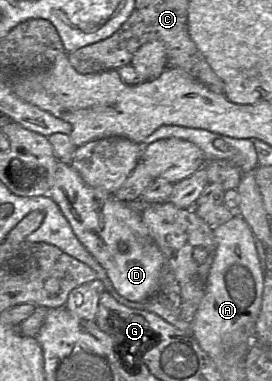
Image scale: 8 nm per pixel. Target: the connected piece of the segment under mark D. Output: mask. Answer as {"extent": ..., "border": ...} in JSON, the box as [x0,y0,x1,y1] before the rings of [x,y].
{"extent":[48,160,165,302],"border":[[[59,160],[48,196],[59,206],[79,241],[104,268],[108,279],[120,296],[132,302],[143,302],[156,293],[165,266],[165,257],[143,223],[141,213],[129,207],[128,202],[115,198],[113,193],[87,185],[71,164]]]}

